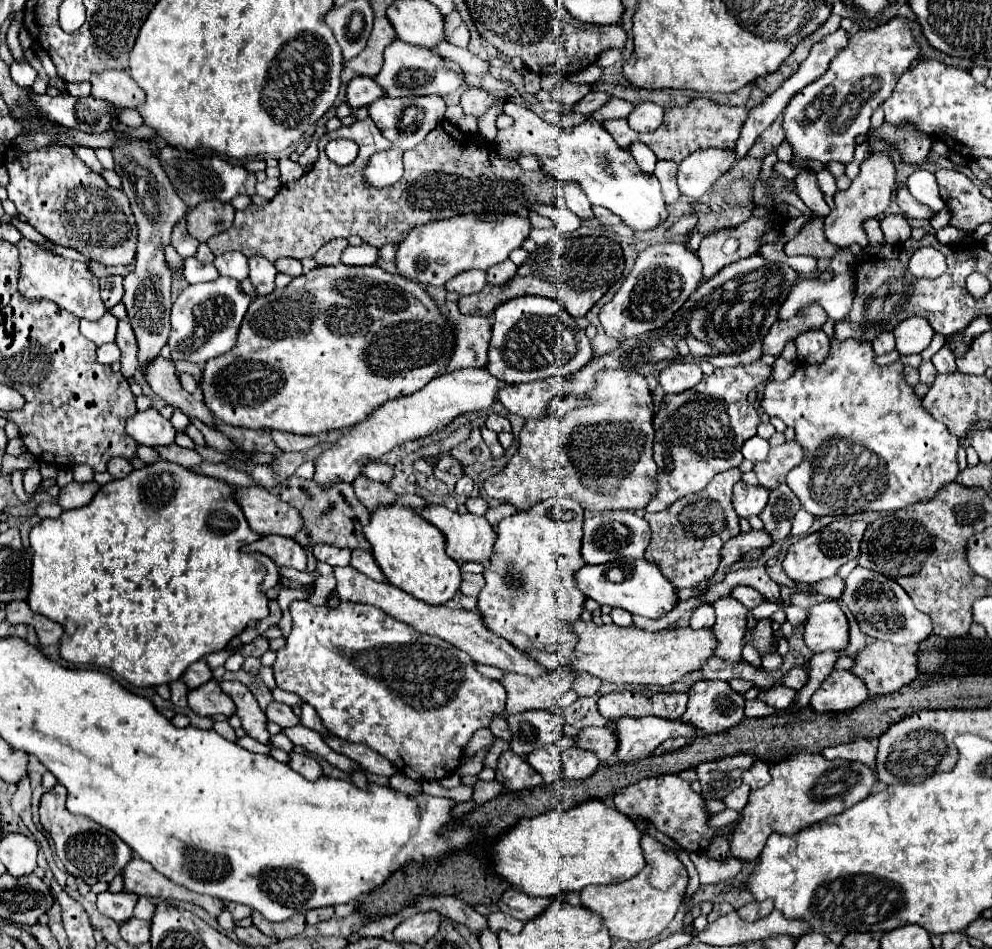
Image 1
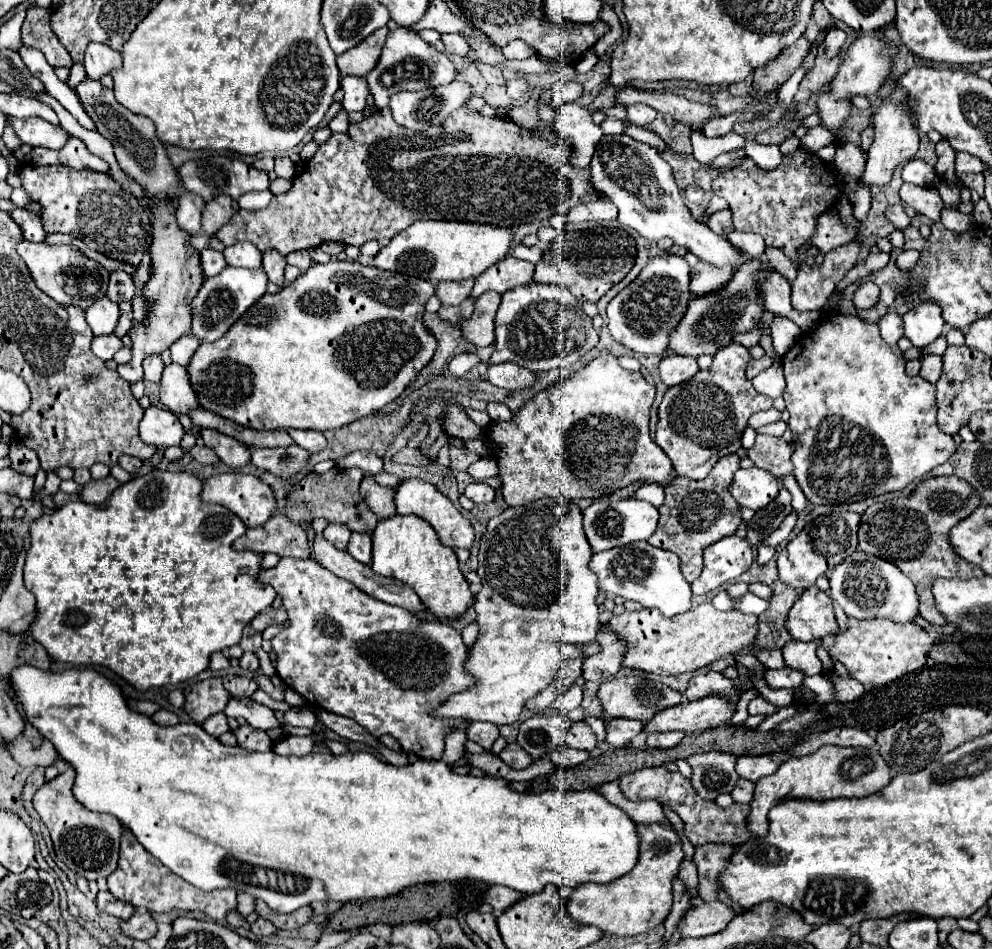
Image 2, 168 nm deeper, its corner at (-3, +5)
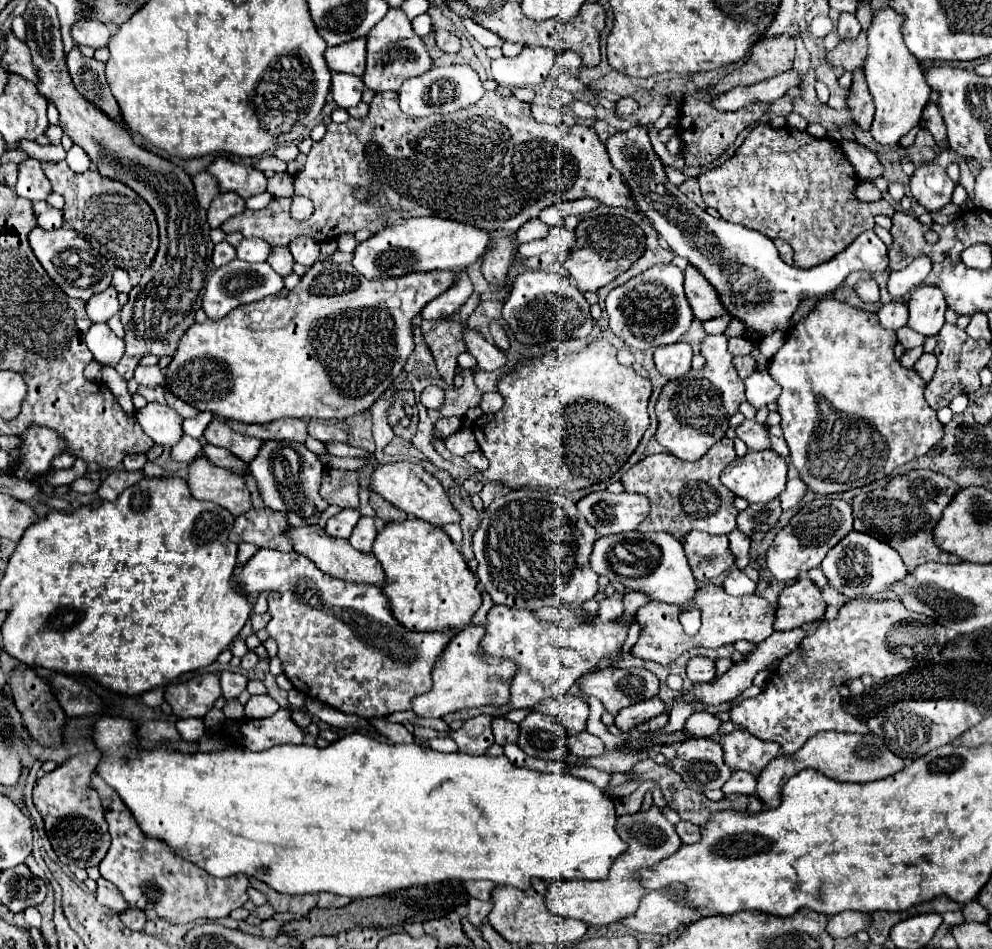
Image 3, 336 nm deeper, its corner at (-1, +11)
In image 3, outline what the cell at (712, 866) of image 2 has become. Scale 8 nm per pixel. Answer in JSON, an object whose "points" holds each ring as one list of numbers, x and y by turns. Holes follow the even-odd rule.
{"points":[[680,820,680,822,676,824,676,834,682,838,684,844,694,844,694,842,698,842,698,838,700,838,698,826,692,824,692,822,684,822,684,820]]}

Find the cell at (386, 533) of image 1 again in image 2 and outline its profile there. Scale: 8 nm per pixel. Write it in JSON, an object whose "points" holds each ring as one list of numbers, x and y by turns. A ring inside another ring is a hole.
{"points":[[408,514,408,516,390,516,386,520,380,520,376,530,372,532,372,542,374,542,374,550,372,550,372,570,376,574,382,574,382,576,390,576,394,580,400,580,408,586,414,588,414,592,420,596,420,600,426,604,428,612,436,618,456,618,460,614,464,614,468,610,468,604,474,600,470,588,468,588,468,582,466,578,462,576,460,572,460,566,458,566,458,558,454,554,452,548,440,544,434,528,420,516,414,516,414,514]]}

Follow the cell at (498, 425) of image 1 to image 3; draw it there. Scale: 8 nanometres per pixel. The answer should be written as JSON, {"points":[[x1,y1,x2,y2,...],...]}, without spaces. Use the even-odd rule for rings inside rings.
{"points":[[488,392,488,394,484,394,482,396,482,400,480,400,480,408,482,408,482,412,498,412,500,408,502,408,502,396,498,394,498,392]]}

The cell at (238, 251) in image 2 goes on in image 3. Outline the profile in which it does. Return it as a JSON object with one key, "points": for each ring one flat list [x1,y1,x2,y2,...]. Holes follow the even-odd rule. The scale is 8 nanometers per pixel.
{"points":[[244,238,236,250,238,250,238,258,246,262,264,262,272,252,270,244,260,238]]}

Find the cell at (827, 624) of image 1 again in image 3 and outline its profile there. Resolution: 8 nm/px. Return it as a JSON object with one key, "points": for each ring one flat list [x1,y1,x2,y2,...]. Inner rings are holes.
{"points":[[810,578,796,580,780,592,774,630,800,628,806,622,820,620,824,612,826,602,814,582,810,582]]}

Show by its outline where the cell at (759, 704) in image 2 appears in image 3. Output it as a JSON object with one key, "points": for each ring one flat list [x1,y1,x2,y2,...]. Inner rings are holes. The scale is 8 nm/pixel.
{"points":[[850,600,838,610,834,620,818,620,816,632,780,660,762,692,730,710,730,722,760,740,778,742,784,754,798,752,804,742,826,730,868,734,866,724,842,710,840,700,834,702,834,698,842,698,838,688,864,674,873,676,875,682,889,680,922,662,932,662,944,646,944,626,922,614,908,612,902,602],[852,636,856,636,856,642,852,642]]}

